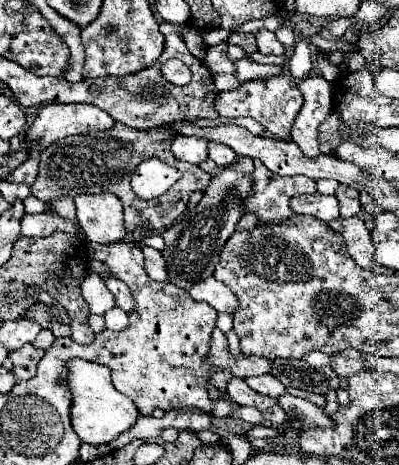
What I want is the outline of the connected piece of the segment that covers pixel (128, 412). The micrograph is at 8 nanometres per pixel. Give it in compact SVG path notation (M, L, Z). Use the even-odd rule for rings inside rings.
M73 358L65 364L65 368L67 368L65 384L73 396L71 426L81 442L87 442L91 446L109 444L121 432L129 430L137 422L139 410L137 410L135 402L115 390L115 386L111 384L111 370L107 366L87 362L81 358Z

